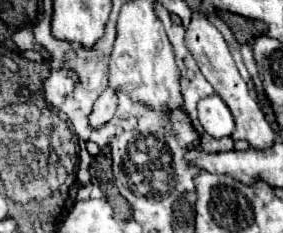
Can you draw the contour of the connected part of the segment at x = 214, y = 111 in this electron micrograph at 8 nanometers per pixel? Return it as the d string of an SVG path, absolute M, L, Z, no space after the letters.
M217 94L199 100L199 122L203 130L213 138L231 136L235 128L235 122L227 104Z

